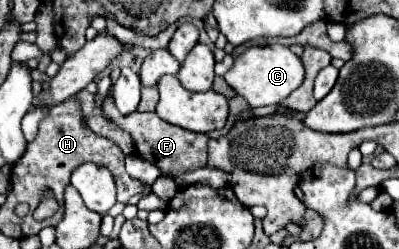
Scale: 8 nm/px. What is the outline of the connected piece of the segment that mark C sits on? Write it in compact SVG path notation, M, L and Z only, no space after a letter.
M253 45L235 59L233 67L225 75L225 81L235 89L235 93L245 97L251 107L267 107L285 101L303 83L303 77L305 77L303 63L289 47Z

